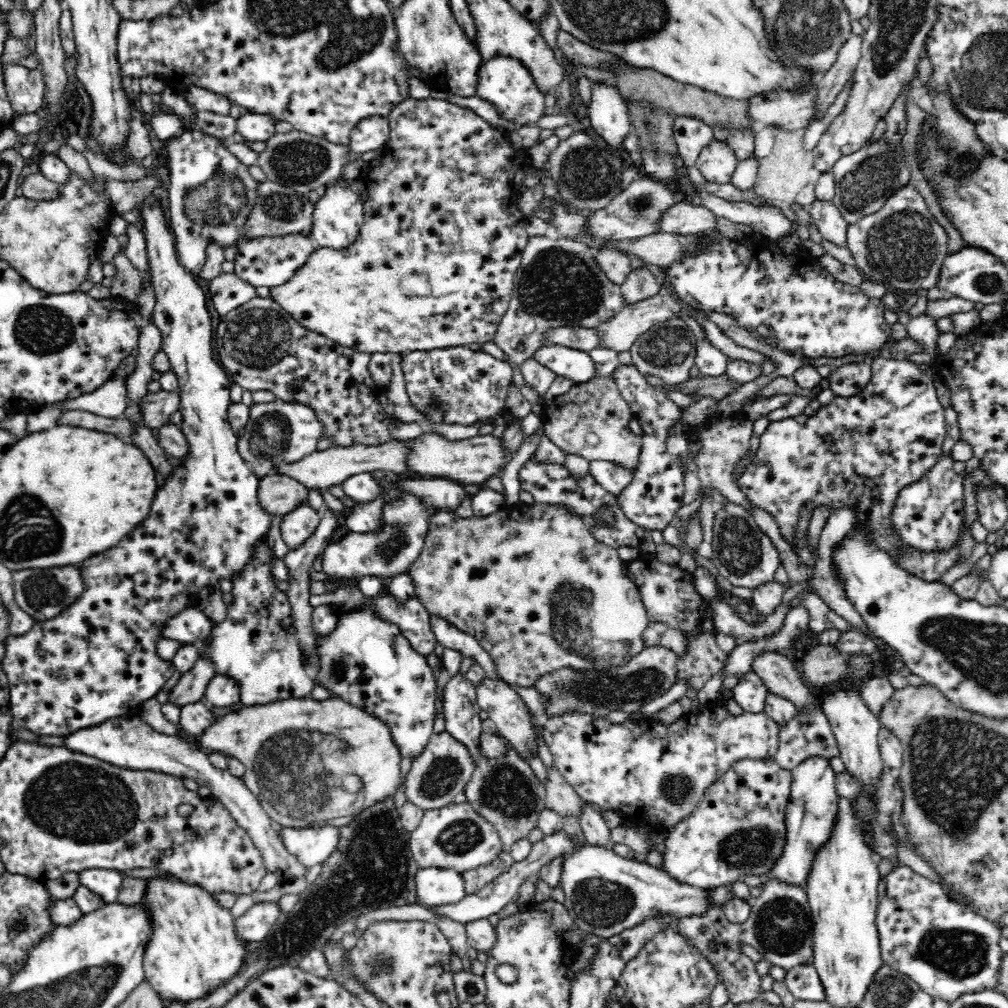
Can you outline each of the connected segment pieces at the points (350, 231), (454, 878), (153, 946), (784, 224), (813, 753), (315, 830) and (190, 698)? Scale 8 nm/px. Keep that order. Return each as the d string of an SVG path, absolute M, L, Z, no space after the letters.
M338 179L321 191L321 197L314 206L313 226L310 236L316 247L344 250L356 242L363 225L363 208L359 196L350 190L349 181Z
M420 868L415 881L417 898L427 908L456 904L467 895L463 876L450 868Z
M165 873L145 880L143 899L140 902L150 921L150 938L144 950L143 970L145 981L164 1000L198 1000L207 998L206 994L218 990L238 974L244 964L244 943L236 939L234 919L230 911L216 901L214 895L199 884L190 884Z
M696 190L702 198L704 206L715 216L724 216L732 222L749 225L761 236L761 239L780 239L793 232L792 220L779 207L770 205L754 205L746 201L728 202L710 196L703 190Z
M820 695L820 705L814 705L805 711L798 711L789 721L779 725L778 747L774 759L782 768L792 770L804 759L821 756L830 759L839 755L838 742L833 734L833 728L821 706L823 697Z
M322 825L310 828L279 828L280 839L287 851L303 868L322 865L338 848L339 828Z
M200 656L192 670L181 675L178 682L169 690L166 704L177 707L198 702L203 696L206 685L212 676L216 675L211 659Z

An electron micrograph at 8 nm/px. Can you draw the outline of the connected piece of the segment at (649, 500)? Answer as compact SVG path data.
M618 365L611 372L622 398L627 402L634 414L634 418L641 424L641 461L634 478L620 494L616 495L618 509L622 511L626 518L633 524L644 528L661 531L674 518L674 512L683 506L682 498L685 492L684 478L674 458L664 446L666 438L666 428L673 422L680 422L681 414L679 408L663 392L651 387L645 376L642 376L636 367L630 365Z

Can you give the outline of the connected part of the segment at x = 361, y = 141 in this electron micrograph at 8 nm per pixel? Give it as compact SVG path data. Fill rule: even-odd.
M370 116L360 120L350 136L349 149L354 154L376 150L389 139L389 120L384 116Z

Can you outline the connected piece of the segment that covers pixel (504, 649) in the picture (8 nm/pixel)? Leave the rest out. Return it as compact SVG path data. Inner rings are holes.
M519 501L488 516L470 518L461 518L455 512L437 511L431 520L431 528L424 548L408 574L414 581L416 598L422 602L427 611L470 633L494 659L498 678L508 684L516 683L520 687L530 687L538 675L565 666L574 669L607 669L628 662L637 652L640 652L643 648L641 634L650 620L640 601L637 586L625 575L624 561L615 548L604 545L594 537L592 528L596 528L596 523L591 516L574 513L564 504L541 504L540 502L524 504Z

